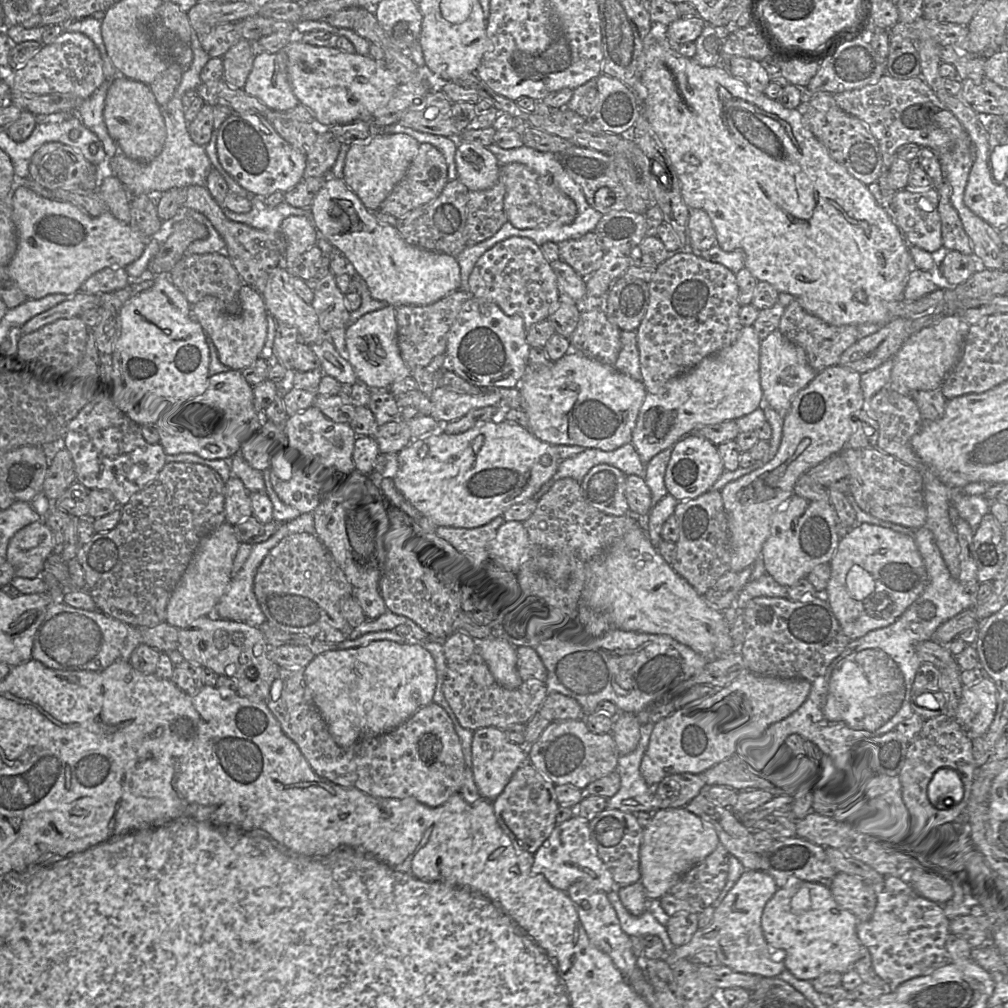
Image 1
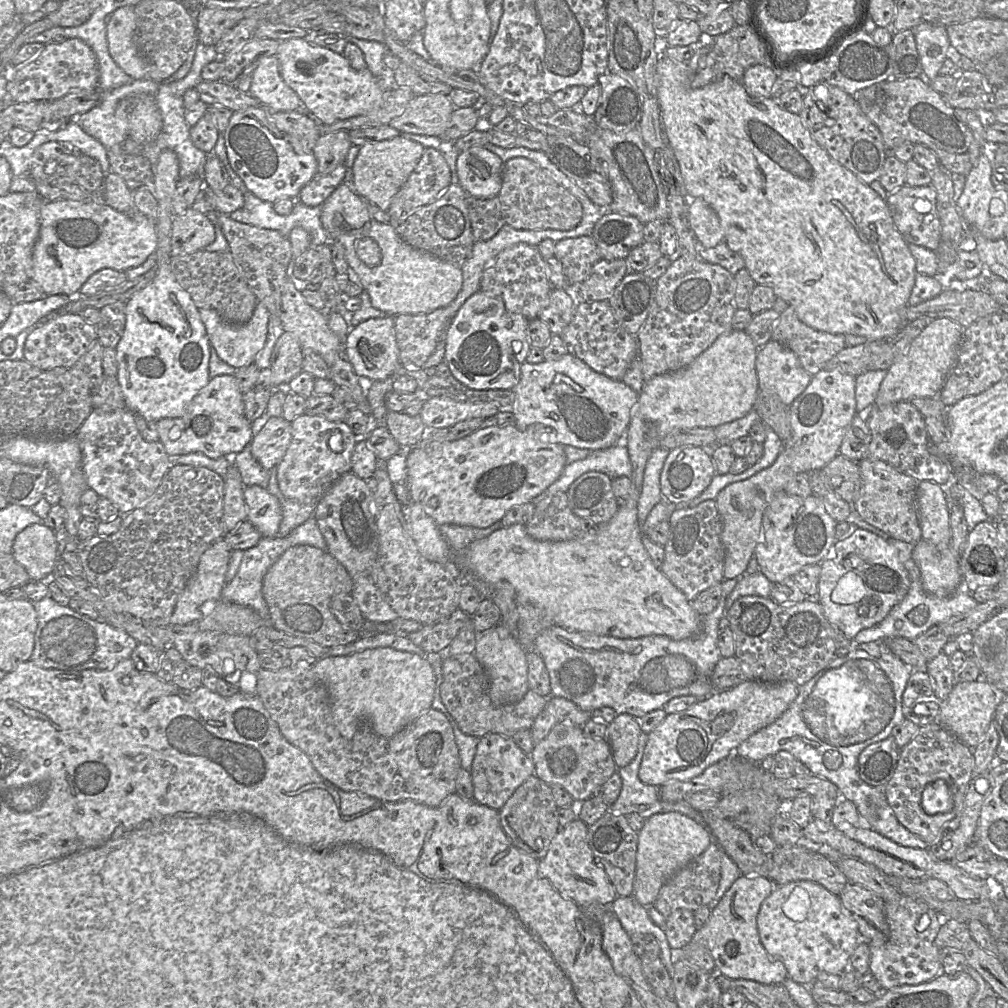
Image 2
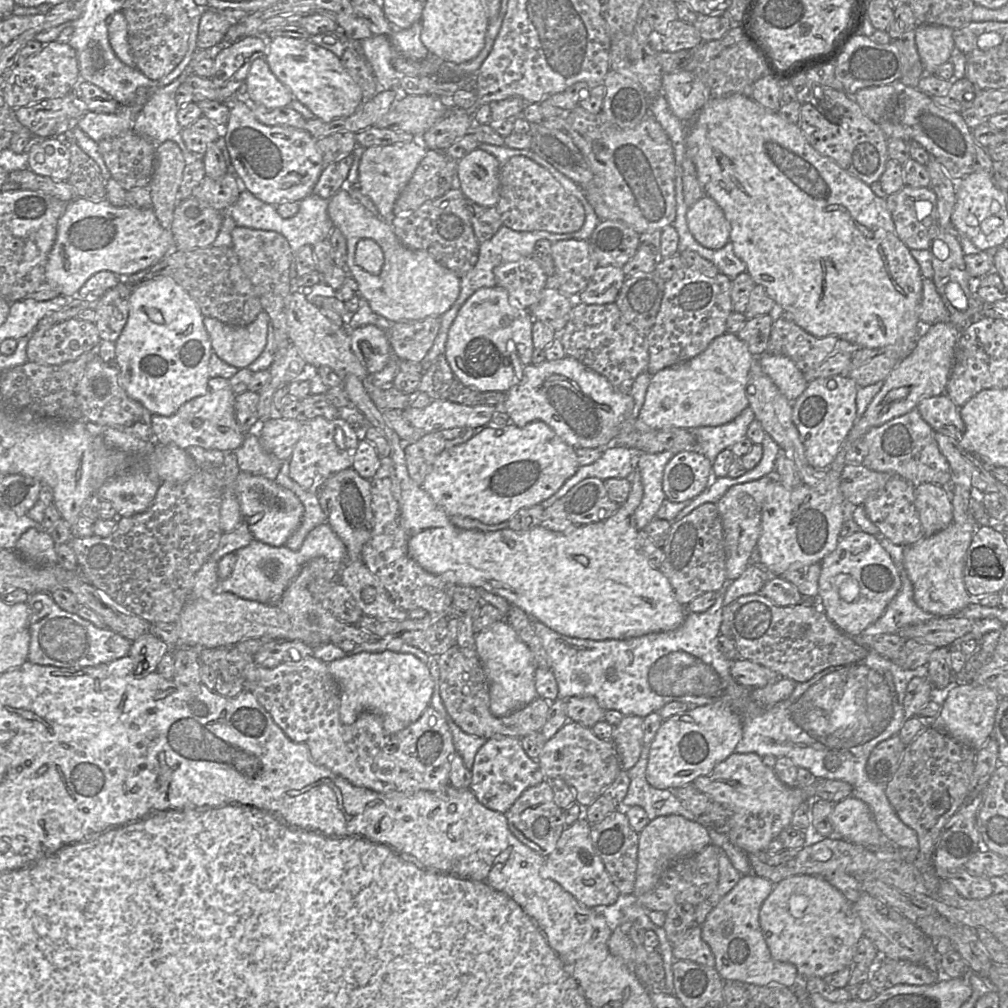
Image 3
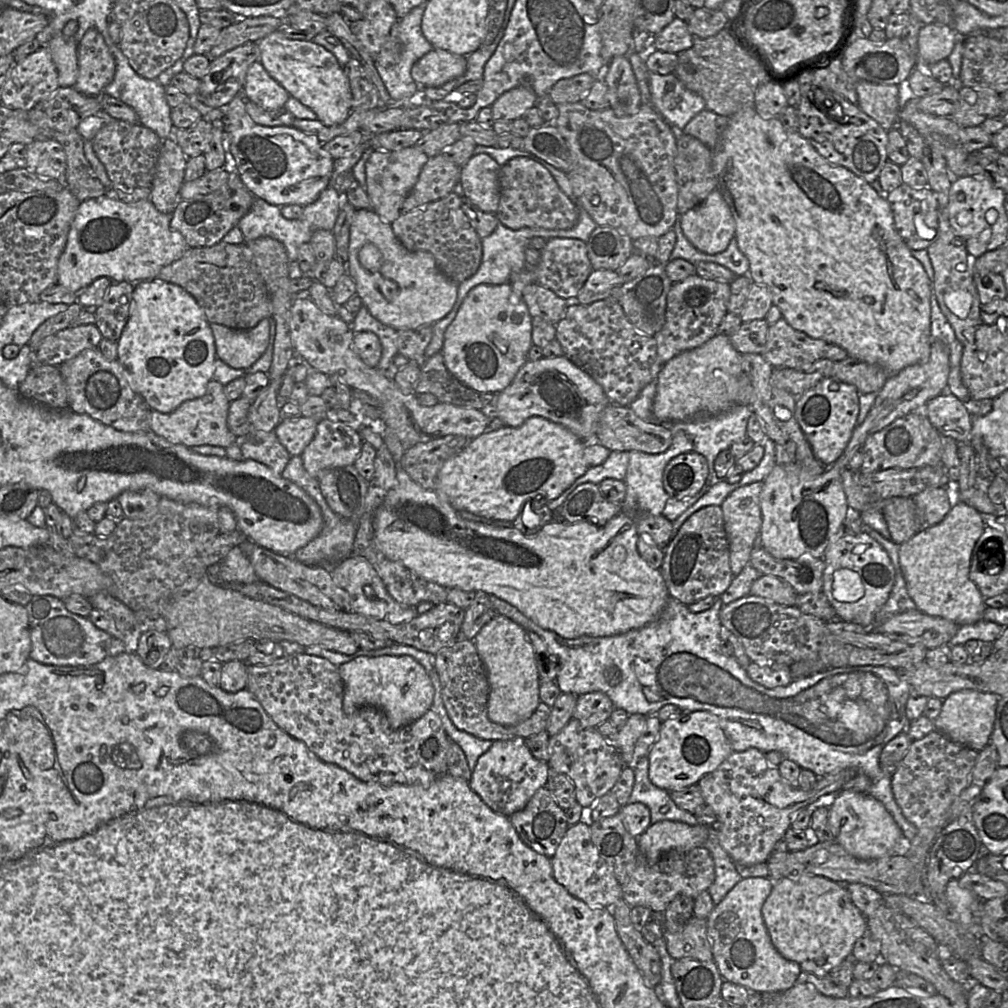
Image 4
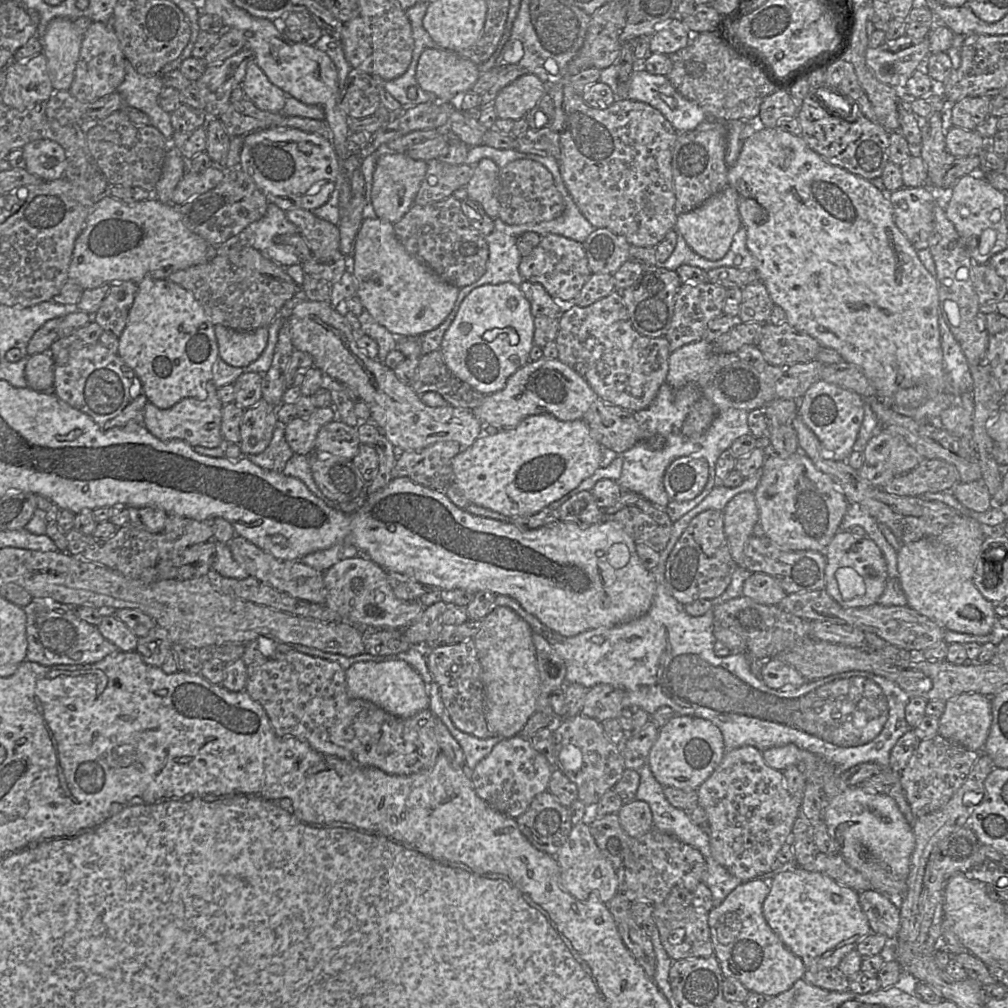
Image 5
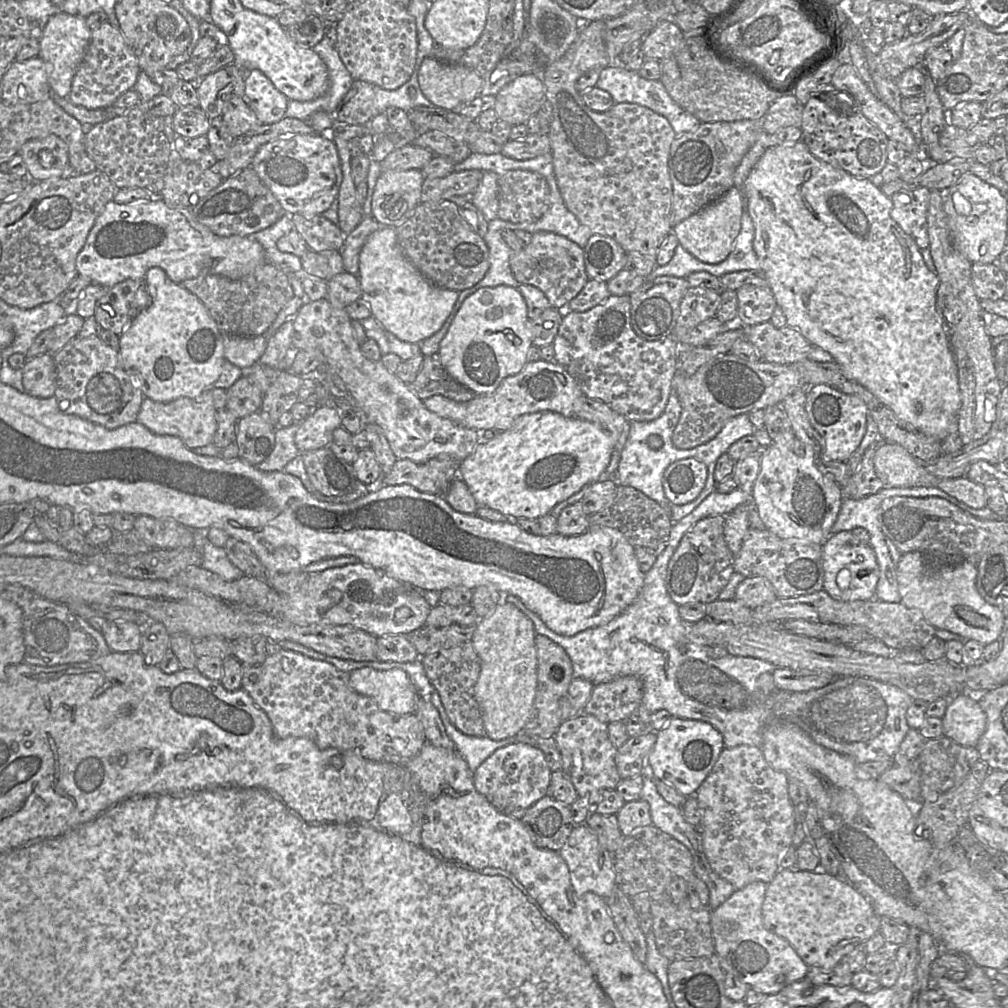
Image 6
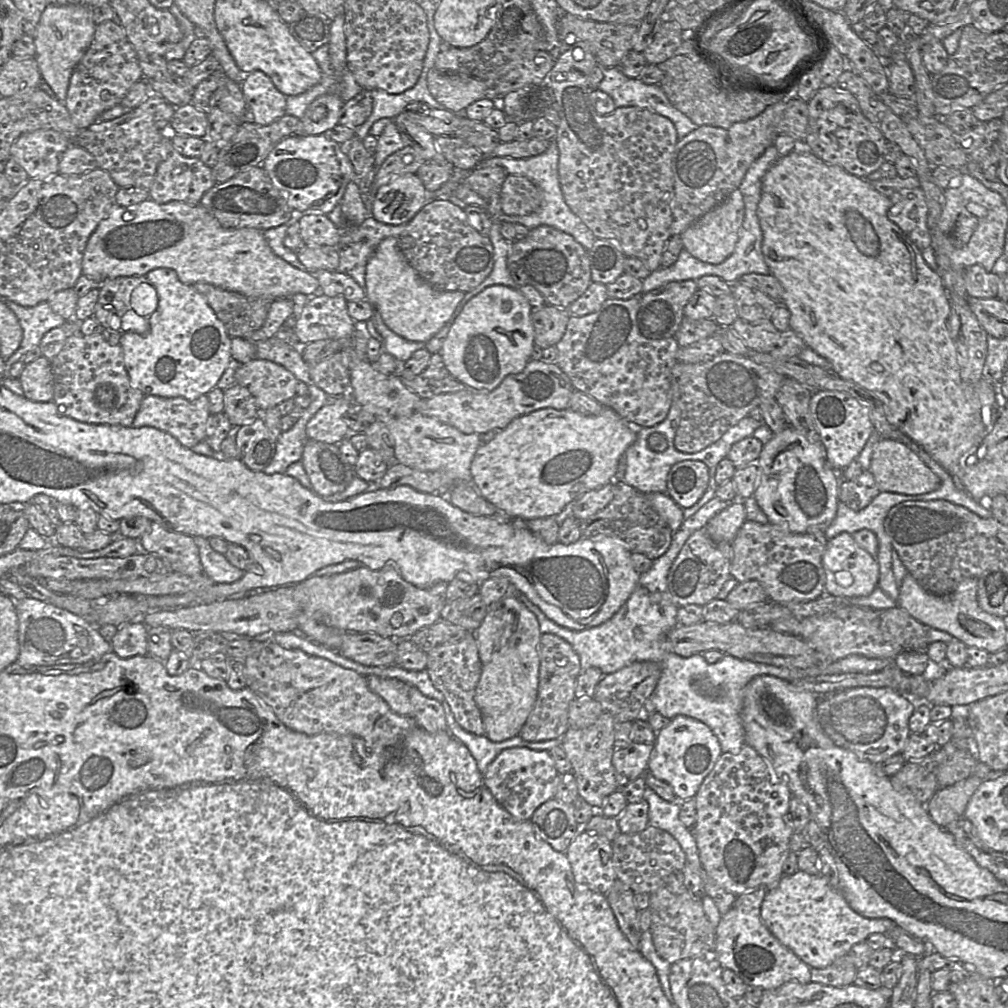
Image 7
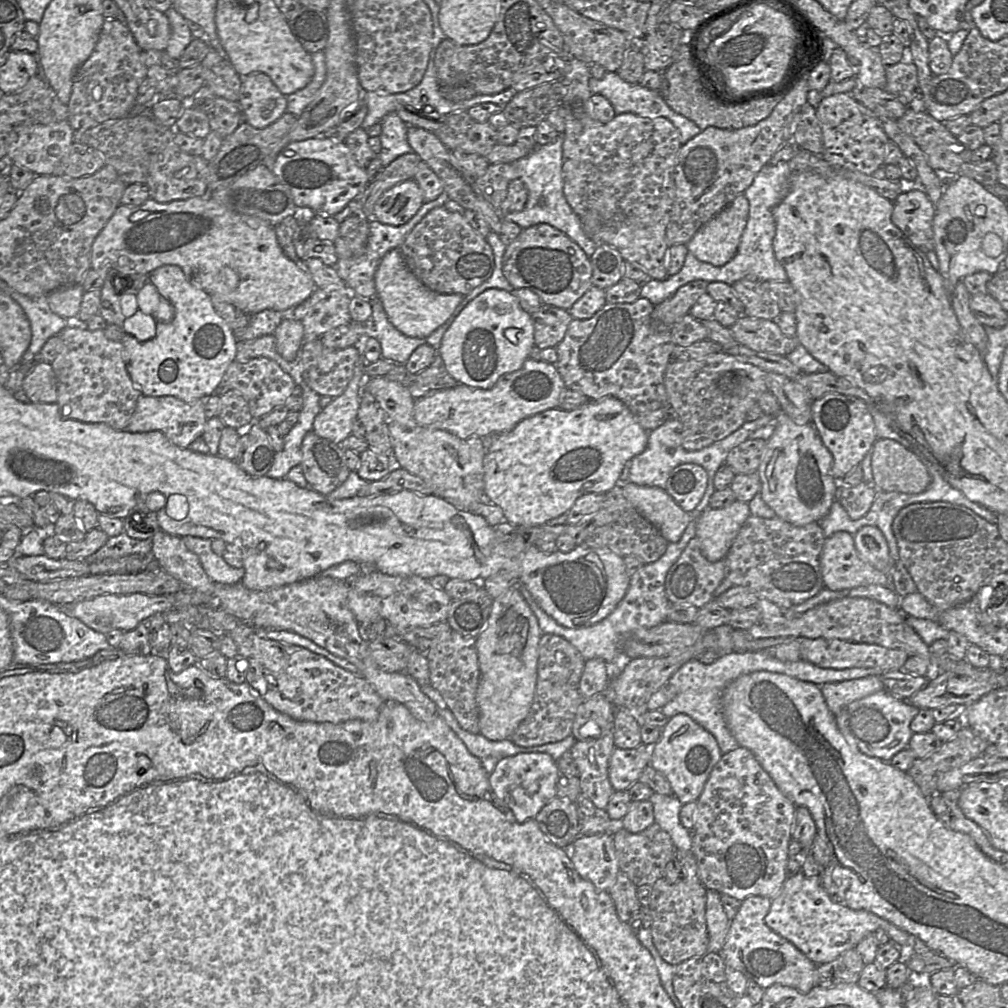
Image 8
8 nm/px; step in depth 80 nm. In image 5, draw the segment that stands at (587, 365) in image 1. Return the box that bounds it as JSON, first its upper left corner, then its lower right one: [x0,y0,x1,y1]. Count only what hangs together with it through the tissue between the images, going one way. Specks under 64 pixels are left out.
[472,357,599,429]

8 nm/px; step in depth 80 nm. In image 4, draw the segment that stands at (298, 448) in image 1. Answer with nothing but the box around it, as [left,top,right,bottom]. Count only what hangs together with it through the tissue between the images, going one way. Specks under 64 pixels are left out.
[301,419,363,478]

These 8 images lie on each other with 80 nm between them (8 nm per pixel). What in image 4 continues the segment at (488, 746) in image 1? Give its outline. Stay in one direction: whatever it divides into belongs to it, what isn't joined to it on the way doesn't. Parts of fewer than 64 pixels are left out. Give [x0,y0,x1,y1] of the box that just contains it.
[469,738,549,817]

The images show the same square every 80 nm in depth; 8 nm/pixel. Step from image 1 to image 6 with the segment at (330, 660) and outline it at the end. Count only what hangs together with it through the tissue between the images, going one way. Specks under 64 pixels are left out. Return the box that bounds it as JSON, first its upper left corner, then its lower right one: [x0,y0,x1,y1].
[349,667,419,715]

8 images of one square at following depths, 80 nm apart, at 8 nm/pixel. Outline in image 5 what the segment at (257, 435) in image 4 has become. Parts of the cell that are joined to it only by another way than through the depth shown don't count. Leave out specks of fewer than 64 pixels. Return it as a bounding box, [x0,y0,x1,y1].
[243,424,294,473]

